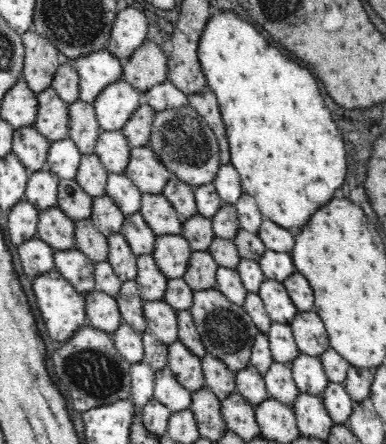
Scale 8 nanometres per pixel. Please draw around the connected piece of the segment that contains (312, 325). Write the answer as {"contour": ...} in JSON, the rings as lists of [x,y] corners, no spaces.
{"contour":[[[297,311],[290,323],[293,338],[302,354],[319,357],[331,347],[323,320],[315,311]]]}

